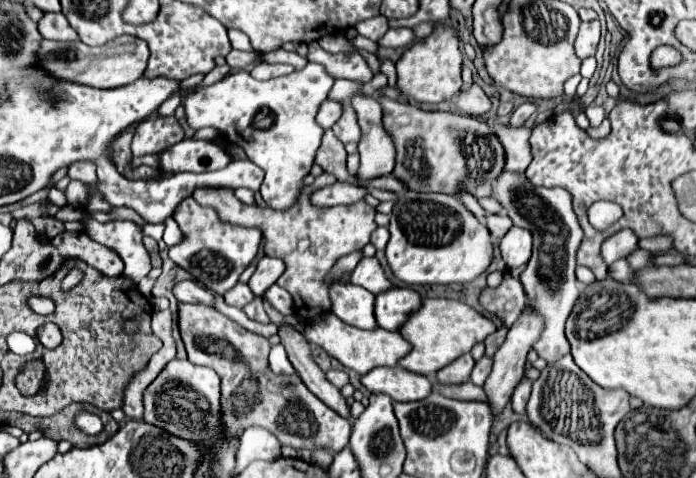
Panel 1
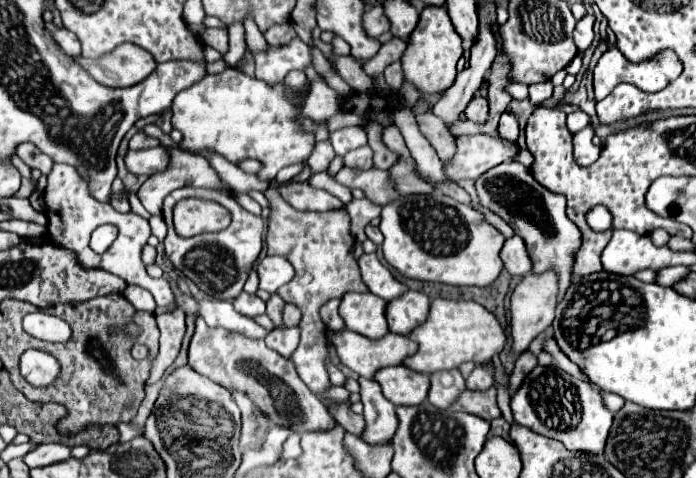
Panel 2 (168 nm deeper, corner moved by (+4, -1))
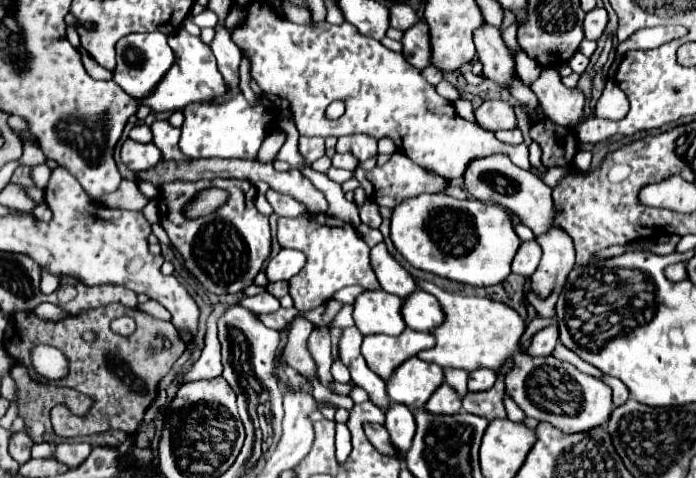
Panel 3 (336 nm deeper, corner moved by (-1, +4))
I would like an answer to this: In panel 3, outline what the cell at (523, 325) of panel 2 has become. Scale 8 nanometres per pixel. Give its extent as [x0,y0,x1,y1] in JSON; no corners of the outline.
[528,227,574,299]

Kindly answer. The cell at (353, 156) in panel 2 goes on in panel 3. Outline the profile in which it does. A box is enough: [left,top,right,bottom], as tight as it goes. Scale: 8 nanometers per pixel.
[332,153,358,171]

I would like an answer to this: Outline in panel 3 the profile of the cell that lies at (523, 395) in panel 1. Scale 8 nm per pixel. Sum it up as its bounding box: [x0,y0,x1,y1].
[528,325,558,357]

